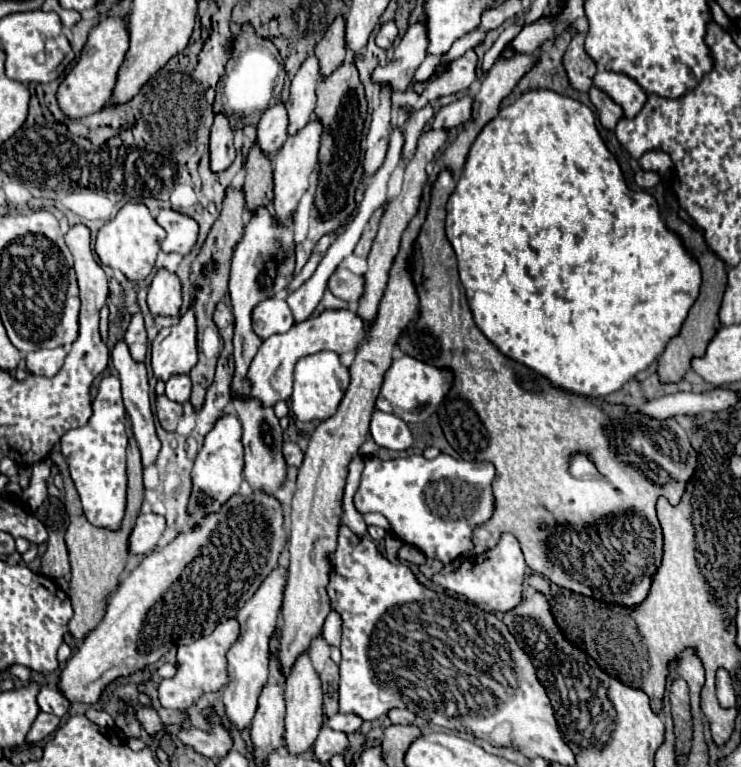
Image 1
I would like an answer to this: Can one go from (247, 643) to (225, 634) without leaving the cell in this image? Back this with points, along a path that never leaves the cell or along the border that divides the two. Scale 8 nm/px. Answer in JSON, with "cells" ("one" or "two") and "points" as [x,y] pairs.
{"cells":"two","points":[[223,691],[223,689],[226,689],[227,683],[230,683],[227,669],[227,651],[230,650],[239,638],[240,625],[236,617]]}

